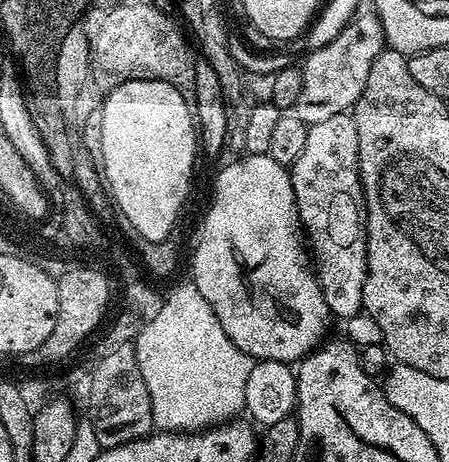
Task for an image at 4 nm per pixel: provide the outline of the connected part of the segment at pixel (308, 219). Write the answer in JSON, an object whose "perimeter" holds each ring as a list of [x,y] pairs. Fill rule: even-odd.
{"perimeter":[[[339,112],[331,118],[323,118],[323,122],[309,125],[303,150],[288,169],[297,199],[297,212],[301,216],[301,227],[311,249],[317,281],[323,290],[323,298],[330,313],[338,318],[353,316],[362,311],[363,282],[367,274],[367,246],[362,208],[365,192],[361,189],[361,173],[356,169],[358,158],[359,134],[355,134],[355,122],[349,112]]]}

